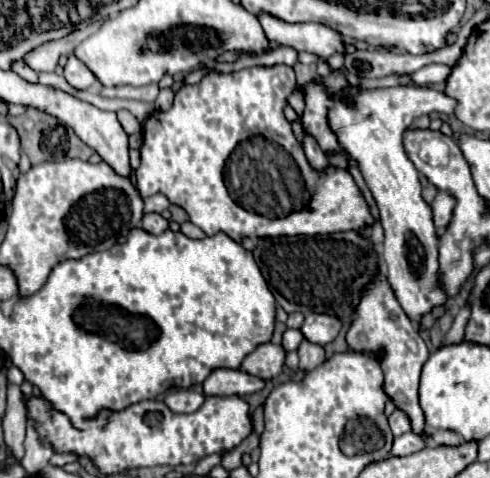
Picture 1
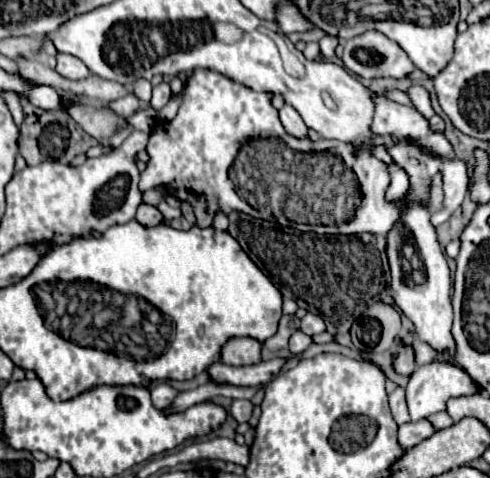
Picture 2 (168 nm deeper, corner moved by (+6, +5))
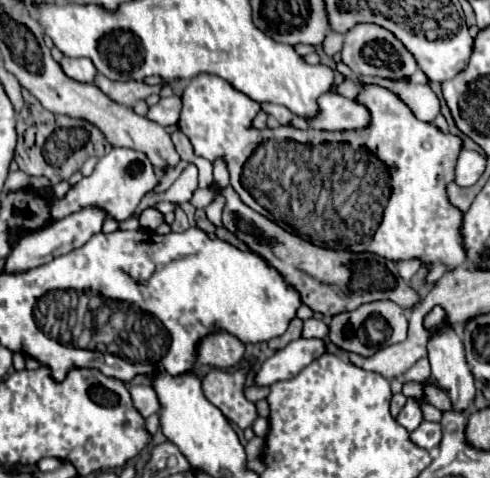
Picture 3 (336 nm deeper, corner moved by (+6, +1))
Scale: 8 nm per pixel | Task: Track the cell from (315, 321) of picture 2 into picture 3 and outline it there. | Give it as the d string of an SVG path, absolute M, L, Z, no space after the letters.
M307 319L303 325L303 337L317 337L317 339L325 339L327 337L327 325L319 319Z

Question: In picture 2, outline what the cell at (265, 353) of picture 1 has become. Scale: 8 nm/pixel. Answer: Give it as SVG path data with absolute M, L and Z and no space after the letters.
M251 337L229 339L221 351L221 361L227 365L255 365L261 363L263 343Z

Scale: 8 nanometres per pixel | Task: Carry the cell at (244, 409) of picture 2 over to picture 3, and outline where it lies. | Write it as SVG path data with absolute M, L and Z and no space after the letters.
M211 369L203 377L203 393L205 397L223 411L223 415L235 423L239 429L247 429L259 417L255 403L251 403L245 395L245 377L249 369L237 369L233 373Z

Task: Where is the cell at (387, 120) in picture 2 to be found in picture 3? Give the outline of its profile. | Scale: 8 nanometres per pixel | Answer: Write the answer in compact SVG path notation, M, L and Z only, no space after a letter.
M333 91L323 93L317 99L317 115L307 119L313 129L325 131L347 131L369 125L369 111L355 99L345 99Z

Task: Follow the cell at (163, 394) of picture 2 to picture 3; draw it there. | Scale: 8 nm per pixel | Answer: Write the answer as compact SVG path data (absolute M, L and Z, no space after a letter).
M133 385L133 387L129 387L129 393L131 393L133 407L143 417L149 417L149 415L153 415L153 413L159 411L157 395L155 395L155 391L149 385Z

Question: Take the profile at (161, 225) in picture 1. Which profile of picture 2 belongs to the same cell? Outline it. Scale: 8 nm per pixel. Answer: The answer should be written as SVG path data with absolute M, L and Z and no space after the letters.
M143 203L143 205L139 205L135 219L137 219L141 225L145 225L145 227L155 227L155 225L159 225L159 223L163 221L163 215L159 213L157 207Z

